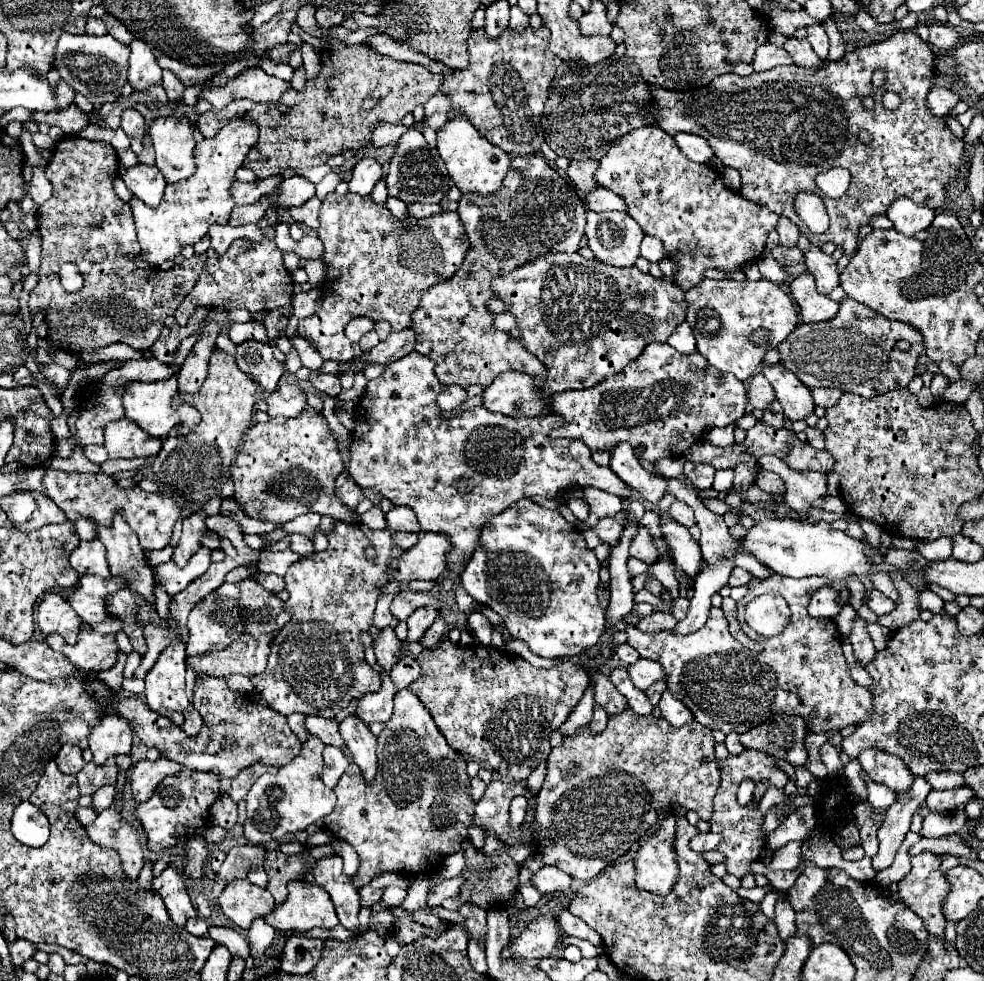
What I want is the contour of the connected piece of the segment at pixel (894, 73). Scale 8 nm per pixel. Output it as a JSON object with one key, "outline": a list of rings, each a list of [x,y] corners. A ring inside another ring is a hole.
{"outline":[[[914,31],[912,33],[896,33],[882,43],[874,43],[862,49],[854,49],[846,53],[838,63],[826,61],[824,69],[806,69],[798,65],[776,67],[764,73],[754,73],[748,77],[740,77],[736,73],[726,73],[718,77],[710,87],[702,91],[662,91],[660,87],[652,87],[654,105],[658,107],[660,127],[668,135],[676,135],[680,131],[694,133],[704,137],[714,155],[728,167],[740,171],[742,187],[740,195],[758,205],[766,203],[766,209],[774,211],[780,217],[792,219],[802,235],[808,237],[810,243],[822,247],[832,241],[844,247],[844,253],[854,255],[858,249],[858,229],[870,221],[876,213],[886,213],[888,205],[900,197],[914,199],[918,205],[926,205],[930,209],[938,209],[946,203],[946,187],[958,175],[958,167],[964,155],[962,139],[954,137],[950,129],[942,125],[942,119],[934,119],[926,107],[926,95],[932,87],[934,77],[934,51],[922,41]],[[882,69],[886,73],[886,81],[882,89],[872,85],[872,73]],[[886,91],[900,95],[900,107],[894,111],[884,109],[882,95]],[[864,97],[872,97],[876,109],[864,109]],[[866,129],[872,133],[872,143],[864,145],[858,141],[858,133]],[[834,167],[846,167],[852,175],[848,193],[840,199],[828,199],[816,185],[816,175]],[[800,191],[816,193],[822,197],[826,211],[830,215],[830,227],[822,235],[810,233],[810,229],[798,219],[794,211],[794,197]]]}

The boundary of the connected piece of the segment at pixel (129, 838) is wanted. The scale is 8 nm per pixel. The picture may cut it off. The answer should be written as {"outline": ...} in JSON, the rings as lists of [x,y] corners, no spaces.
{"outline":[[[120,799],[120,809],[102,811],[96,817],[96,821],[86,825],[84,829],[88,831],[88,839],[94,841],[96,845],[116,849],[122,857],[124,877],[130,881],[136,881],[144,865],[144,857],[142,857],[144,845],[140,843],[138,831],[132,829],[132,825],[124,821],[122,815],[124,815],[124,809],[122,809],[122,799]]]}

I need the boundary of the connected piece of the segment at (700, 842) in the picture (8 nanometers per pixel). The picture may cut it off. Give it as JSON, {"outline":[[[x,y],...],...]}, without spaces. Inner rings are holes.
{"outline":[[[698,833],[694,839],[690,839],[690,847],[698,853],[712,851],[712,849],[718,847],[718,843],[720,843],[720,839],[714,833]]]}

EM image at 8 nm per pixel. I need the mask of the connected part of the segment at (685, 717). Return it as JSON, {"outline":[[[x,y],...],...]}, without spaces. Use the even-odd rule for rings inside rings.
{"outline":[[[664,691],[660,703],[658,703],[662,717],[672,725],[672,727],[682,727],[690,721],[694,721],[694,715],[690,713],[690,709],[684,707],[684,703],[680,699],[674,699],[674,695],[670,695],[668,691]]]}

